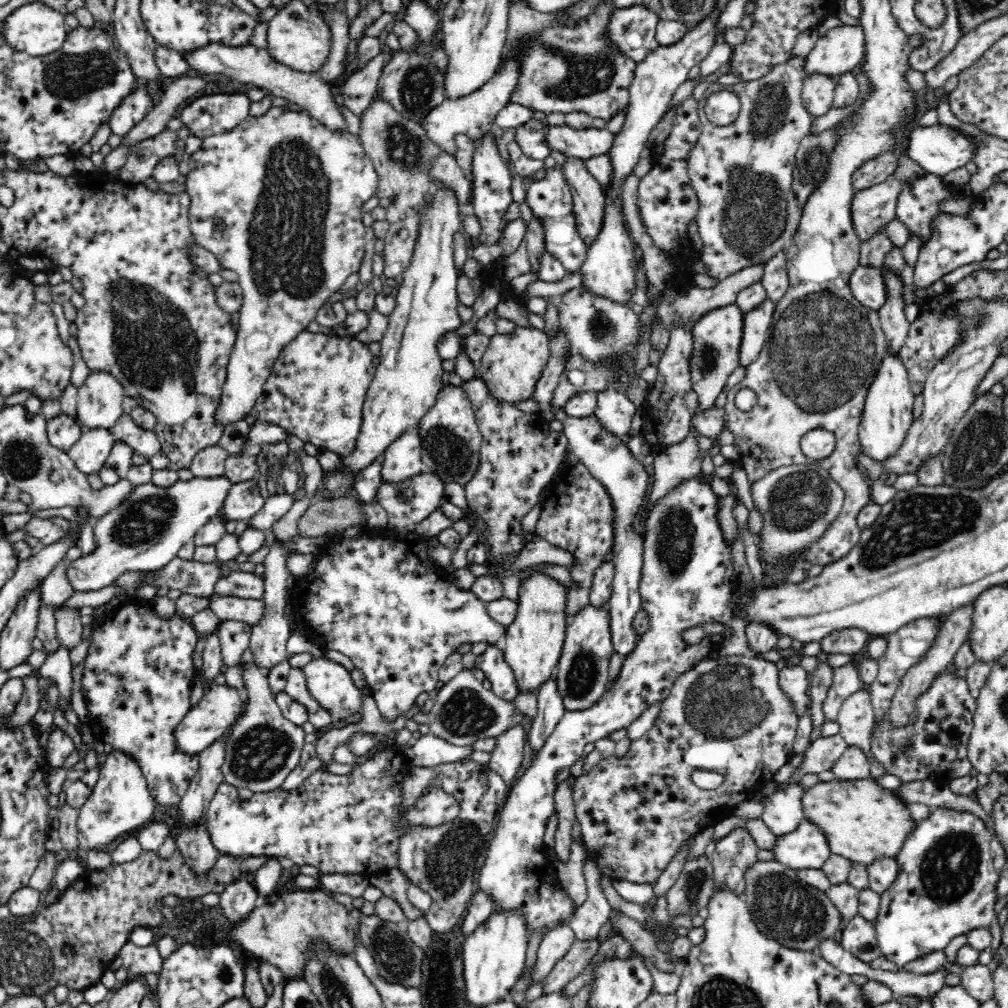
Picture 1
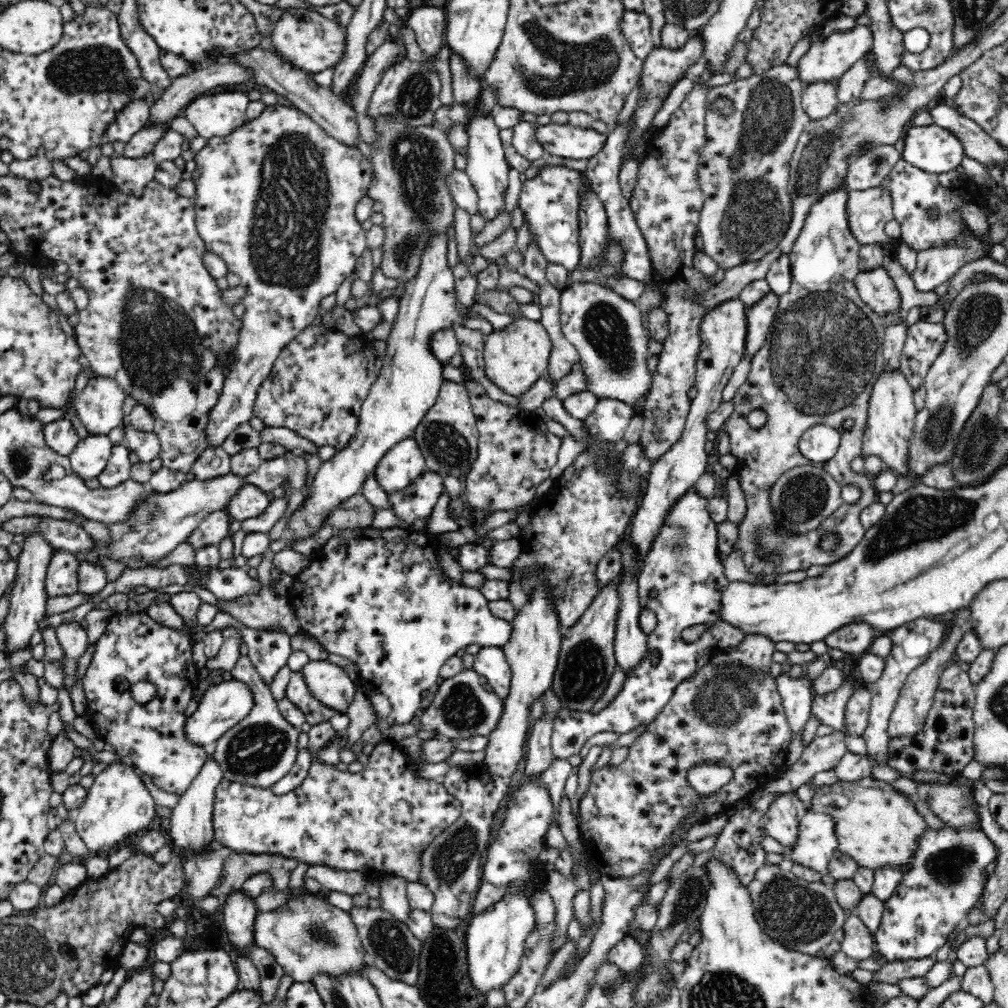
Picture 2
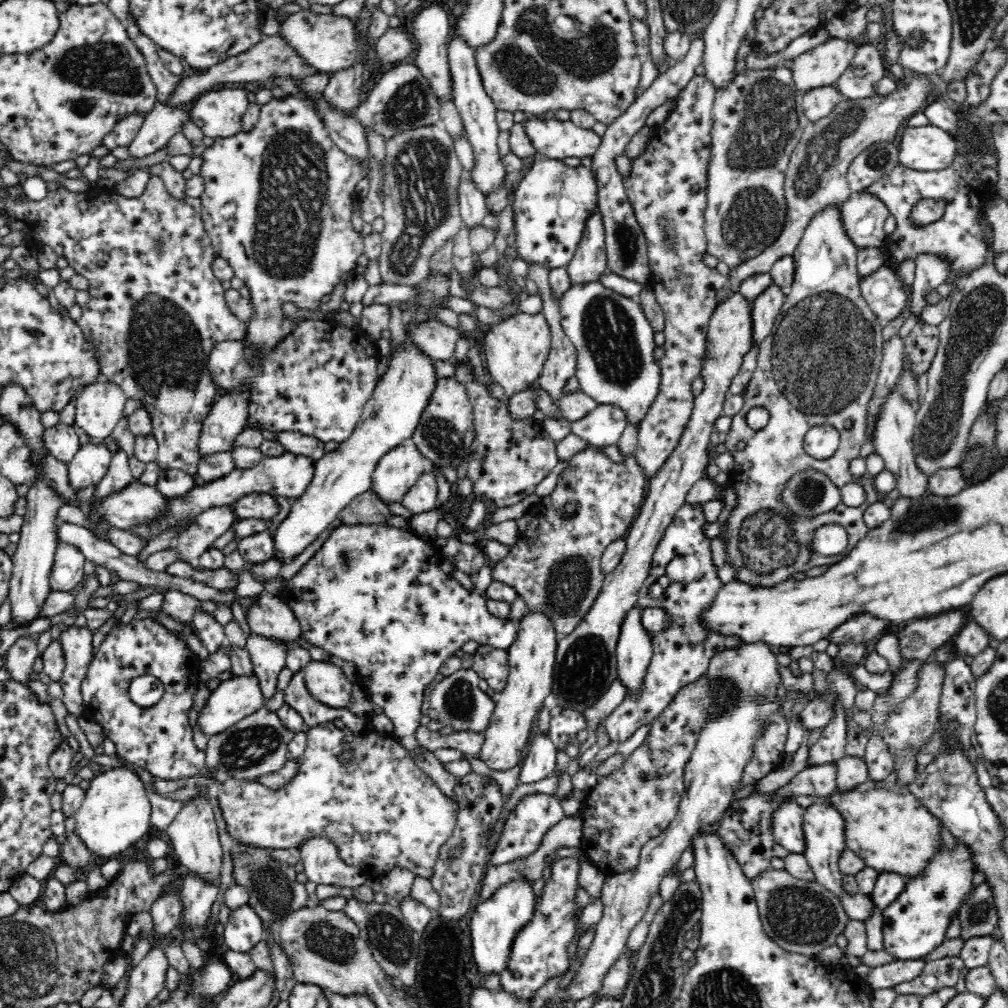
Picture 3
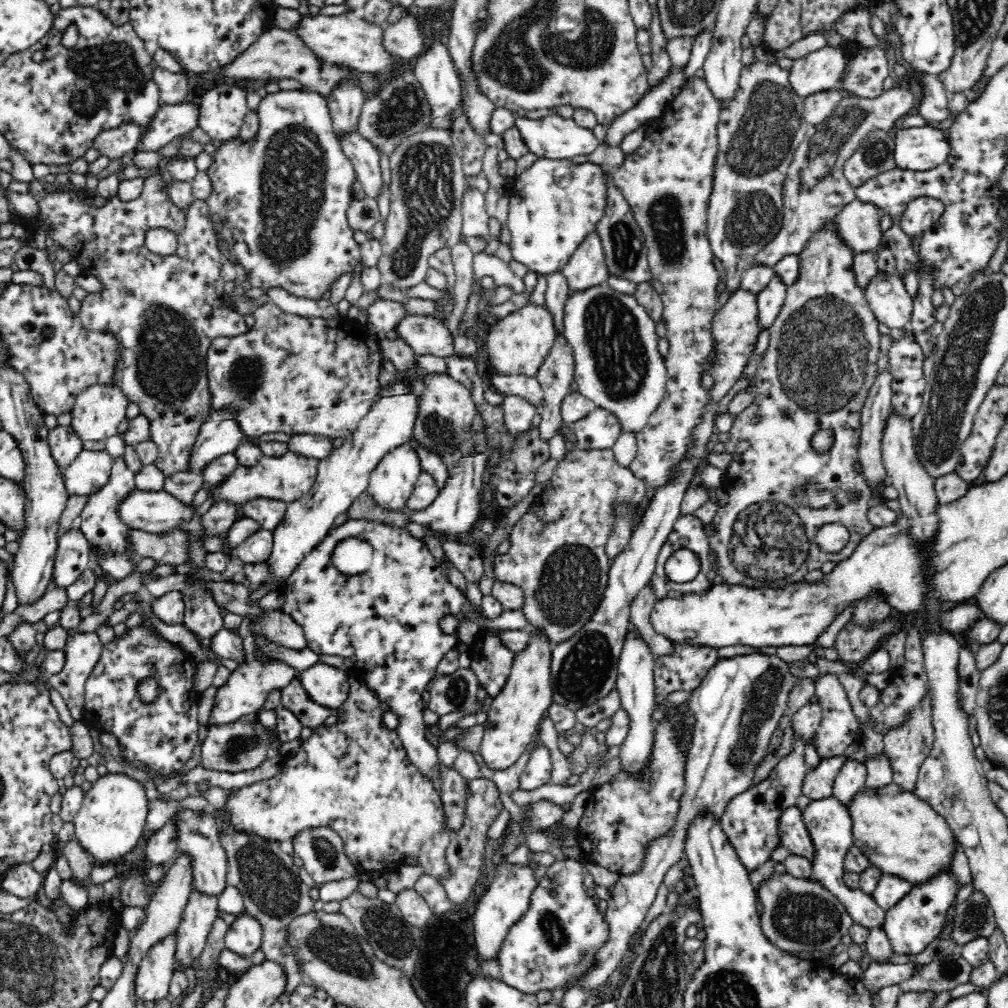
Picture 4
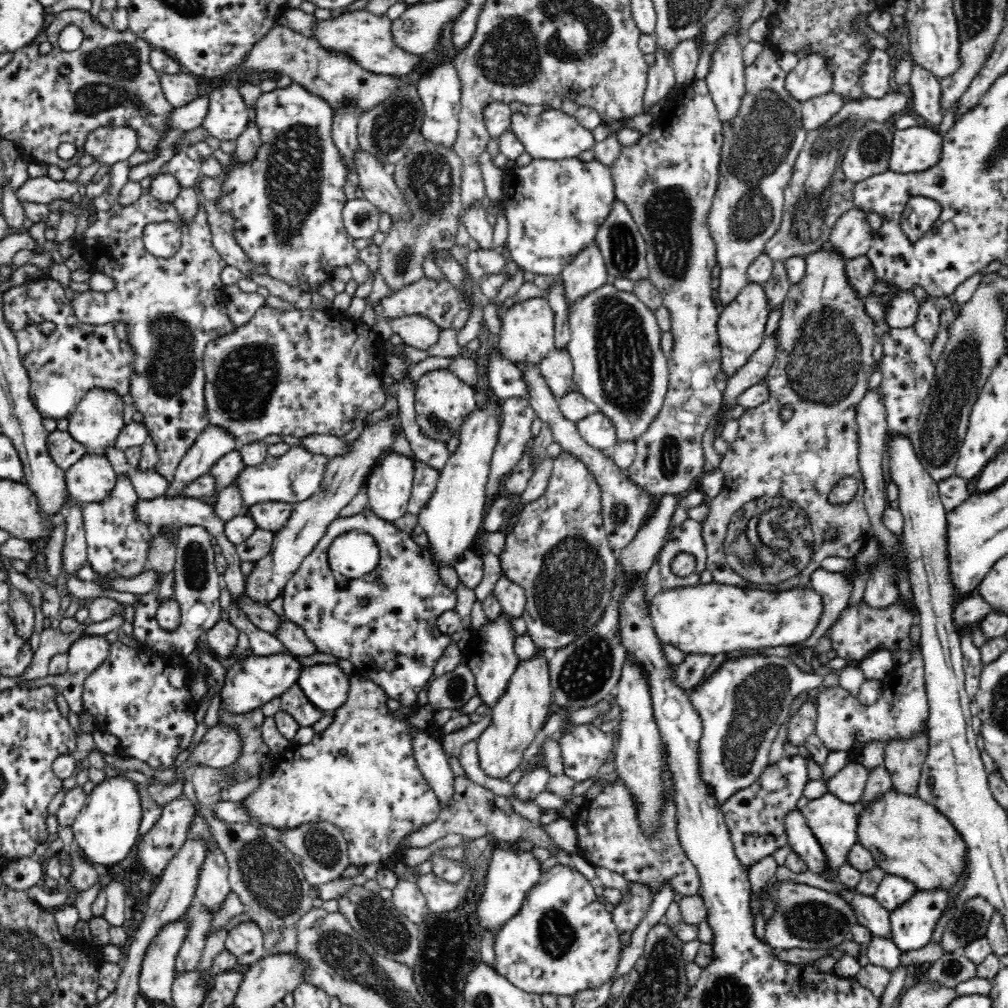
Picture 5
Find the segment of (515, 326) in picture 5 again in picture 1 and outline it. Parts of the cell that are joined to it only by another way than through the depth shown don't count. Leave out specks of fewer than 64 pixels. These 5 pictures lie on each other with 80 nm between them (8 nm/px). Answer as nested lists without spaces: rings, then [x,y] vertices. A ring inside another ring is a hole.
[[[532,326],[518,327],[513,334],[492,336],[478,369],[479,378],[486,383],[490,397],[512,406],[530,399],[550,356],[548,343],[549,336]]]

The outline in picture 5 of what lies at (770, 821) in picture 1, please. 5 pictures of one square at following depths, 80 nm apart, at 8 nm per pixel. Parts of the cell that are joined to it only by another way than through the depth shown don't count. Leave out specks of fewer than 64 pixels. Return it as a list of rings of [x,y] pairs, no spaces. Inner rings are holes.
[[[792,810],[785,819],[784,831],[788,837],[788,847],[802,857],[802,860],[820,876],[826,876],[826,855],[824,849],[814,837],[803,812]]]

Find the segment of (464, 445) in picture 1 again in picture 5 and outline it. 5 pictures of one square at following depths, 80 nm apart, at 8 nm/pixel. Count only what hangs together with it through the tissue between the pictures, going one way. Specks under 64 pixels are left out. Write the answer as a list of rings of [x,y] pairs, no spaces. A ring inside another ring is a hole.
[[[431,369],[422,374],[415,384],[416,422],[427,437],[433,437],[448,444],[453,435],[459,436],[459,430],[466,417],[476,408],[474,389],[446,369]]]

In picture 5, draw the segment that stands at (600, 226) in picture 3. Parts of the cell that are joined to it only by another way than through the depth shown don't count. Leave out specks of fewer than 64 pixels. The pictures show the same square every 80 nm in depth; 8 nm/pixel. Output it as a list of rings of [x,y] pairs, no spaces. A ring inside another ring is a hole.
[[[595,241],[582,248],[560,275],[568,305],[604,286],[610,278],[605,260]]]

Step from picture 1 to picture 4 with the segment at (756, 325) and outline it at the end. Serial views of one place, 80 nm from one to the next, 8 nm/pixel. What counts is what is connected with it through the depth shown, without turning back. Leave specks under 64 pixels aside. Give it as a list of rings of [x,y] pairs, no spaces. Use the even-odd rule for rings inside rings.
[[[776,274],[768,283],[768,286],[761,290],[756,296],[758,305],[758,327],[760,331],[770,330],[772,323],[776,320],[785,301],[787,286],[778,280]]]

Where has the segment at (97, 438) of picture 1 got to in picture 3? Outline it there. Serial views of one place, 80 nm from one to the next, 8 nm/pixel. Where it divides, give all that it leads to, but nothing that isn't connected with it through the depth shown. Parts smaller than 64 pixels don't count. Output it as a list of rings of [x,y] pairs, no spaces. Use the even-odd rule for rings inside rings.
[[[91,439],[82,444],[78,452],[67,463],[69,481],[76,488],[97,485],[106,474],[112,458],[112,450],[107,445],[108,439]]]

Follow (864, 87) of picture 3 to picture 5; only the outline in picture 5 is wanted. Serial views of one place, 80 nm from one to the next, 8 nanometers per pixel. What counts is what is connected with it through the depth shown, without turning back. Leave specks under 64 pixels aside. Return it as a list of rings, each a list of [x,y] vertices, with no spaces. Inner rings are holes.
[[[873,48],[870,59],[861,69],[860,85],[866,97],[876,99],[888,93],[895,67],[886,50]]]

